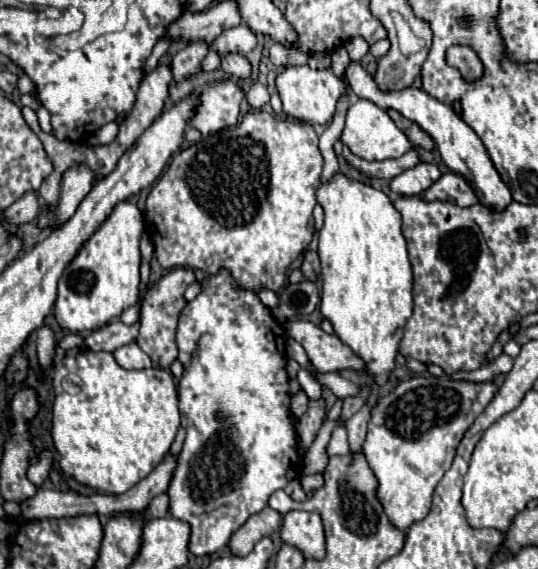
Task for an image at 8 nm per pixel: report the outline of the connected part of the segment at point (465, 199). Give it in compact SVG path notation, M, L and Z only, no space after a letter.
M445 173L439 177L439 181L435 181L425 193L423 199L427 201L449 201L455 203L459 207L471 207L477 203L475 191L471 189L471 185L465 181L463 175L459 173Z

